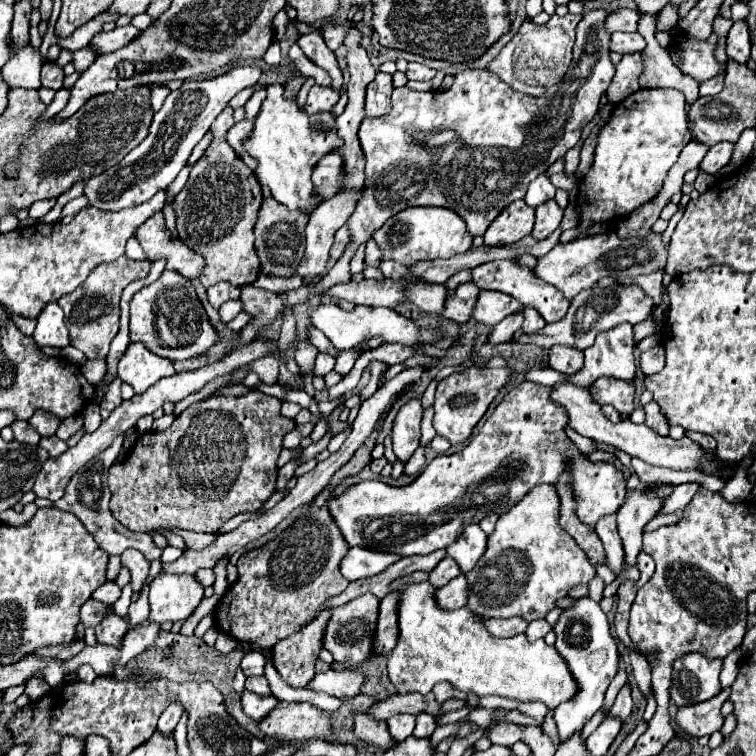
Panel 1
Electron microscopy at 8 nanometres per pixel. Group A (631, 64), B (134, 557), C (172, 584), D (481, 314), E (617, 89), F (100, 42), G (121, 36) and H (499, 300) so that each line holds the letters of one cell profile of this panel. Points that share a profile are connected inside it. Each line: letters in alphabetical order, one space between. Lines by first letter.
A E
B
C
D H
F G

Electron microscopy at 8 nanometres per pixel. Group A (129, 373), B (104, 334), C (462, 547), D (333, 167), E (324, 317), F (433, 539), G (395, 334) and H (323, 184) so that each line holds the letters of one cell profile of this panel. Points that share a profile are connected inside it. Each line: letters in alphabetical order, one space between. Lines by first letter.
A
B
C
D H
E G
F

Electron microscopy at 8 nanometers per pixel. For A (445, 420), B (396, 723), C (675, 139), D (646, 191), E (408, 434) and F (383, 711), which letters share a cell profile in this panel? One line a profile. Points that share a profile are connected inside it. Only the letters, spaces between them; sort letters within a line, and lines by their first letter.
A
B
C D
E
F

